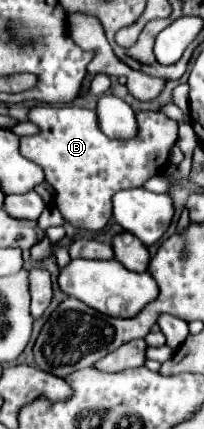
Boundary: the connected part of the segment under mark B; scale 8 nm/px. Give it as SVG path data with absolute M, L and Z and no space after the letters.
M35 106L29 112L29 120L41 128L39 134L35 136L23 136L21 138L21 154L33 162L37 162L45 170L45 180L57 188L57 210L63 214L63 218L87 232L101 232L105 226L111 222L113 216L113 204L111 198L115 192L125 190L125 188L135 188L143 186L149 178L157 176L161 172L163 162L169 164L169 152L171 146L177 142L177 122L163 112L151 112L151 110L141 110L137 112L137 134L133 138L121 138L121 140L111 140L101 134L97 126L97 116L81 106Z

